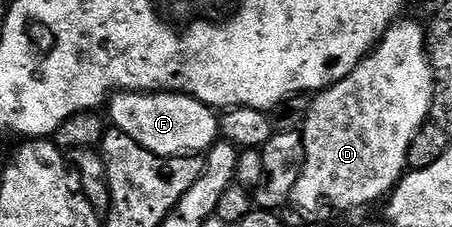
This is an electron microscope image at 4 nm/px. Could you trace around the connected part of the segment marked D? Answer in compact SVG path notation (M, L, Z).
M397 20L376 43L374 49L356 65L354 72L317 93L311 99L308 118L302 133L306 160L298 184L294 184L290 202L300 210L312 210L320 201L329 202L340 210L368 206L387 199L396 183L409 169L408 153L418 132L428 120L436 80L432 77L432 63L428 60L426 30L416 22Z

